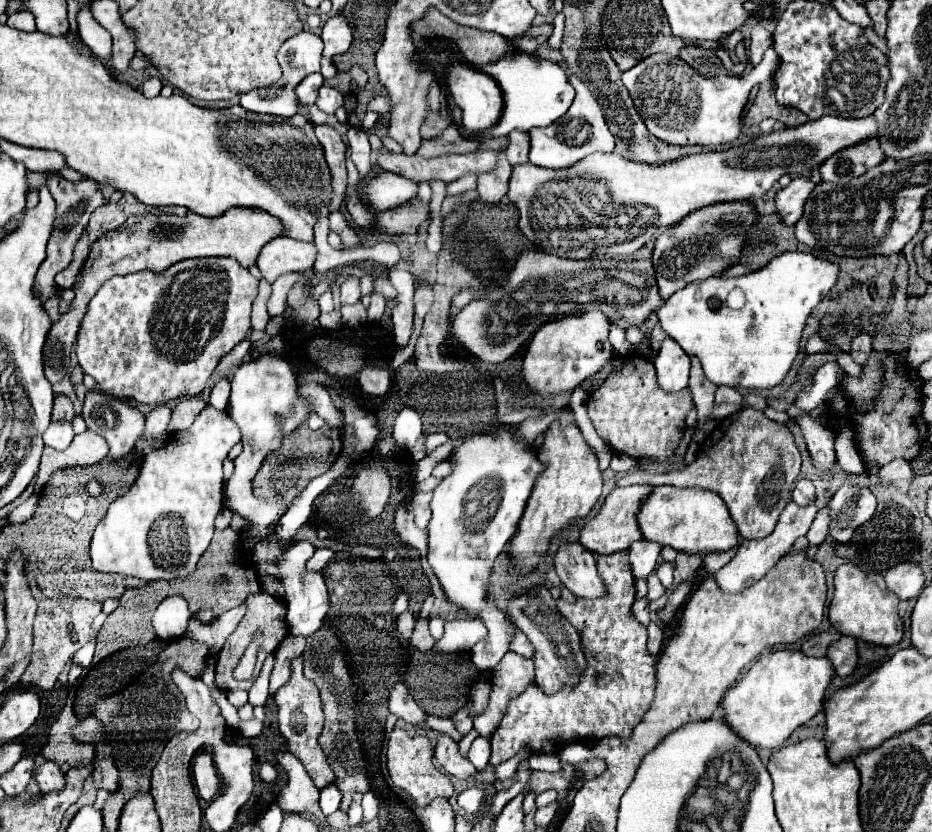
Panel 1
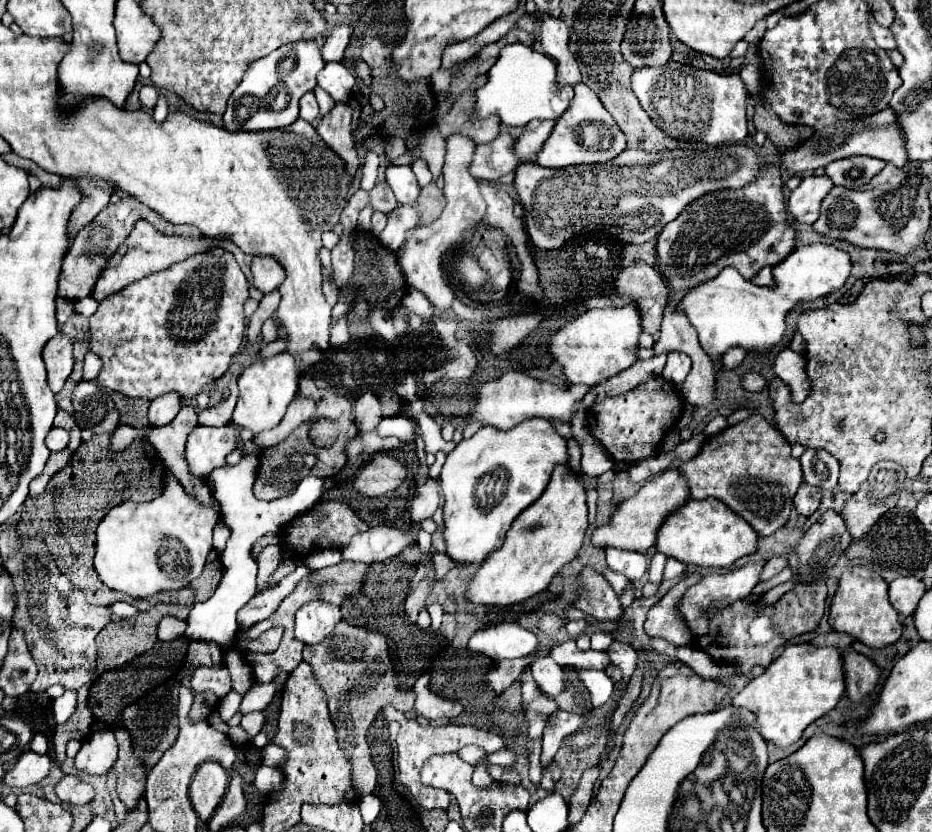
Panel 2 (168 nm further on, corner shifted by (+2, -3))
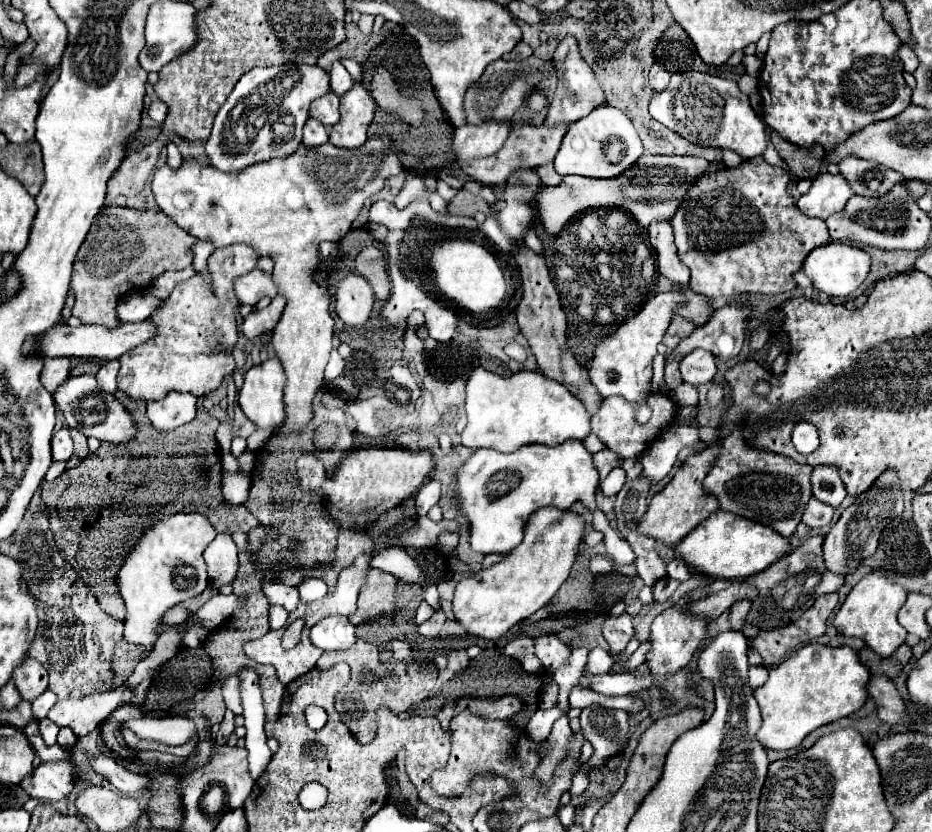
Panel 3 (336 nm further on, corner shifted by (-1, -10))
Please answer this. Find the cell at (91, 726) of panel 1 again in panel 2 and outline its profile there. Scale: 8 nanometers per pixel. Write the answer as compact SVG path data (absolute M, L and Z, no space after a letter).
M116 726L112 728L118 740L118 758L114 764L114 774L118 778L116 782L116 792L118 798L128 806L134 808L136 802L144 796L144 786L146 786L146 772L144 766L132 756L130 752L130 736L124 728Z

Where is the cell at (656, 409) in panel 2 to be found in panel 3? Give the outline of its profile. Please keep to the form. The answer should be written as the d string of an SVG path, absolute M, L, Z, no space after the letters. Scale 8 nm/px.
M653 393L649 397L649 405L653 409L653 415L649 419L649 423L639 425L635 421L635 409L637 409L635 405L631 405L629 401L623 401L621 397L607 397L607 399L603 399L597 415L591 417L591 431L607 445L607 449L615 451L619 457L623 457L623 459L639 457L641 453L647 451L651 441L655 441L655 437L675 419L675 411L677 411L671 397L663 395L663 393Z

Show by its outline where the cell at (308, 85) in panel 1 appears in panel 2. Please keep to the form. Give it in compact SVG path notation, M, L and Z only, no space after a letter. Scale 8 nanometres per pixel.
M306 92L300 98L300 118L304 118L306 122L314 122L318 118L318 104L314 92Z

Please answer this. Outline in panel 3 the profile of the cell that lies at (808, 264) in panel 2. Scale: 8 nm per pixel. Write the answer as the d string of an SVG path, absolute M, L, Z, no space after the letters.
M831 241L829 245L813 249L803 263L803 271L813 279L813 287L827 293L829 297L851 295L867 279L869 267L871 267L871 255L867 251L839 241Z

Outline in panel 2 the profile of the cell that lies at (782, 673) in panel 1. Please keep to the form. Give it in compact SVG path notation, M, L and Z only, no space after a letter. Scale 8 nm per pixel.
M790 644L772 660L764 674L750 680L734 698L736 708L748 708L756 718L756 730L766 742L778 748L794 744L808 724L836 706L844 692L842 658L834 648L812 648L810 644Z

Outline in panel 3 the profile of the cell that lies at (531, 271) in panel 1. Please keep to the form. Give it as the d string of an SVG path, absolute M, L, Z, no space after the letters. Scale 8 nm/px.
M673 317L671 325L669 325L667 333L665 333L663 343L665 343L669 349L673 349L675 345L679 345L681 339L685 339L687 335L691 335L691 333L695 331L695 327L697 327L697 325L695 325L693 321L687 321L687 319L683 319L683 317Z

